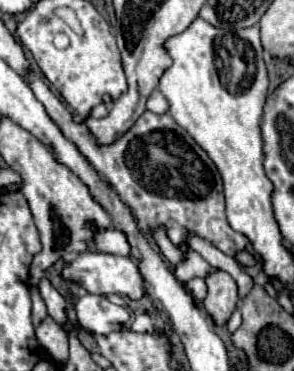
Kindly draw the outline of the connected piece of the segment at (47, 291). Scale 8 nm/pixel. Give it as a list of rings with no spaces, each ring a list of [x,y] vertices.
[[[42,277],[40,279],[40,283],[38,283],[38,289],[40,289],[40,295],[44,297],[44,301],[46,301],[46,307],[48,307],[48,315],[50,317],[54,317],[60,325],[64,325],[64,329],[68,329],[66,327],[66,315],[64,315],[64,309],[66,309],[66,299],[52,287],[52,283],[46,279],[46,277]]]

